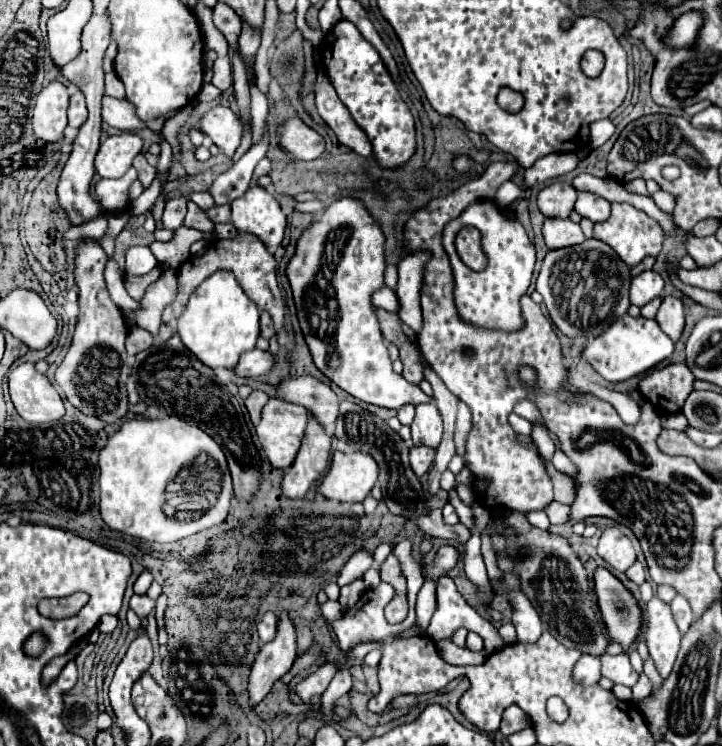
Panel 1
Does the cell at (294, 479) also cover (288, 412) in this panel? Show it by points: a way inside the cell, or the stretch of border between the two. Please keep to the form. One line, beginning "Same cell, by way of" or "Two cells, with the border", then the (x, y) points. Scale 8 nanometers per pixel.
Two cells, with the border (283, 471), (287, 470), (294, 463), (295, 457), (301, 448), (302, 438), (304, 438), (308, 423), (308, 411)

